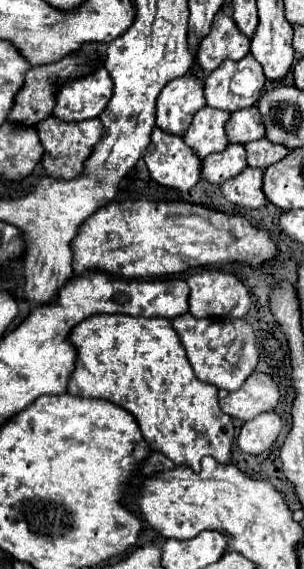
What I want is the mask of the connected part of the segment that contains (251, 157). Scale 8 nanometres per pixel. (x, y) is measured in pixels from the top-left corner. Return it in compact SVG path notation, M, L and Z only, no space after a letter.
M266 137L246 143L246 151L248 151L248 165L250 167L260 167L260 169L270 167L272 163L280 161L288 153L286 147L274 145Z

